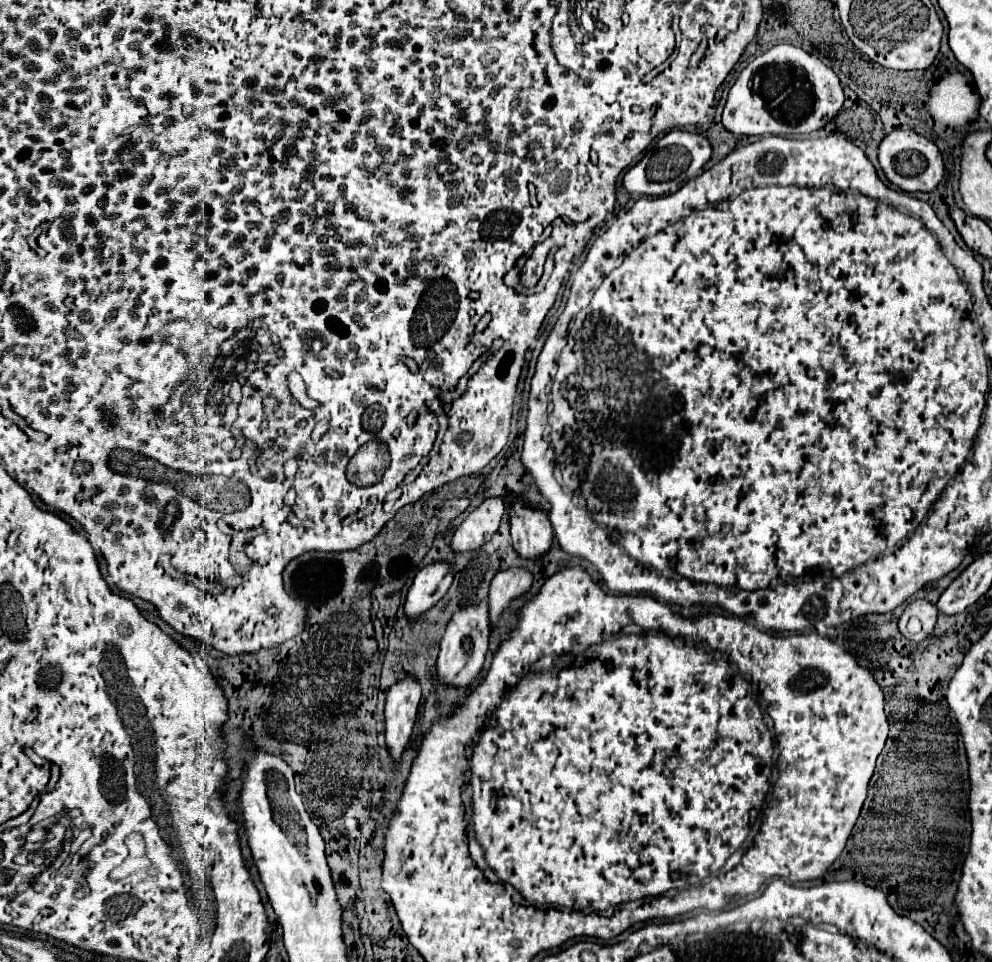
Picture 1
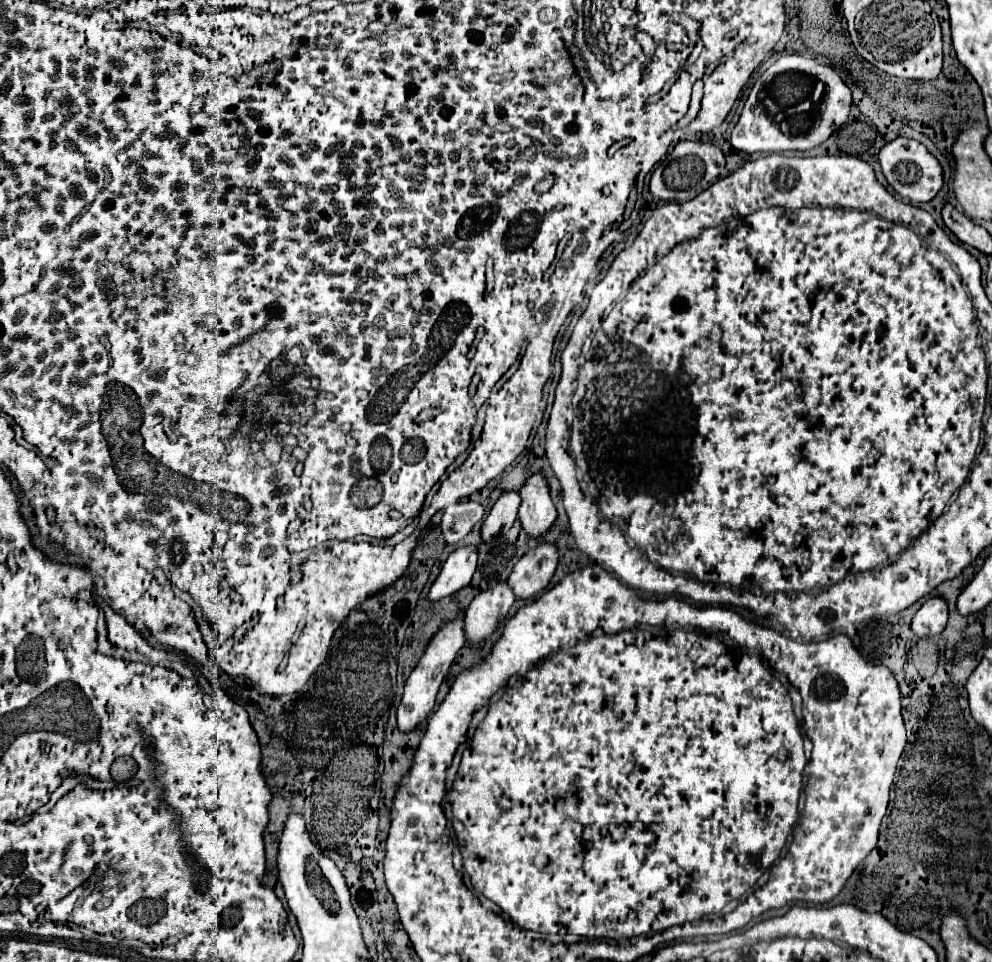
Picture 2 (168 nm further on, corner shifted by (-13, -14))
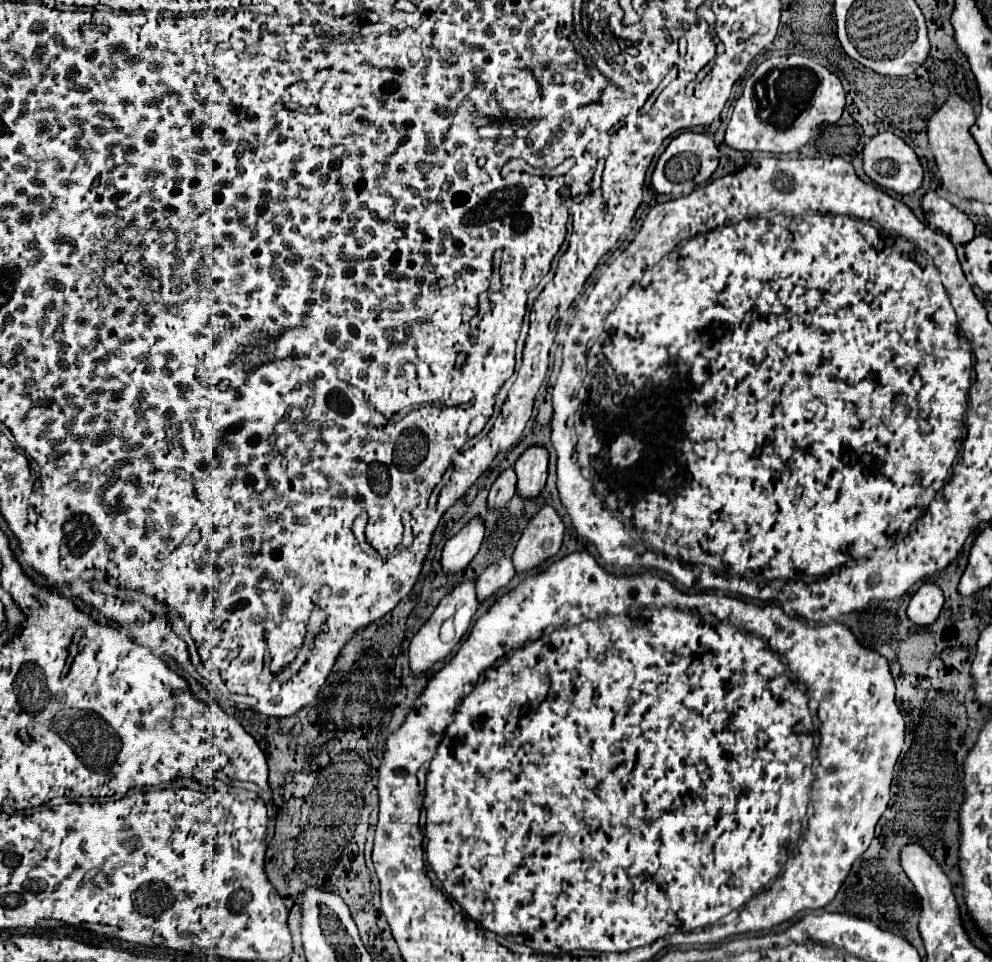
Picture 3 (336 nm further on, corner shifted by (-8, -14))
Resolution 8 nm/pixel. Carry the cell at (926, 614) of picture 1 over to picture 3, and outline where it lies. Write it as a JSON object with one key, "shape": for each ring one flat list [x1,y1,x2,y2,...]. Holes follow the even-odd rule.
{"shape":[[932,583,922,585,916,591,916,595,910,599,908,617,910,617,912,623,916,623,920,627,932,625,938,619,942,605,944,605,944,597,942,597,940,587,932,585]]}

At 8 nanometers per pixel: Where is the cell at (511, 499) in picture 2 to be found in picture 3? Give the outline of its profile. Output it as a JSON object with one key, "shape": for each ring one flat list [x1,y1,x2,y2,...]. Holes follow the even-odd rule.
{"shape":[[506,469,500,473,500,477,496,479,496,483,490,489,488,509,498,511,498,509,506,507,510,503,510,499,514,497,514,491,516,491,516,473,514,473,514,469]]}

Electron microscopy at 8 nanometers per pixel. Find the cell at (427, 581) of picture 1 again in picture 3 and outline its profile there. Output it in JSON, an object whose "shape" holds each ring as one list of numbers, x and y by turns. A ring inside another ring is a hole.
{"shape":[[472,519,458,535,446,541,442,551,442,571,444,573,460,573,468,567,468,563,474,559,474,555,480,549,484,537,484,523,482,519]]}

